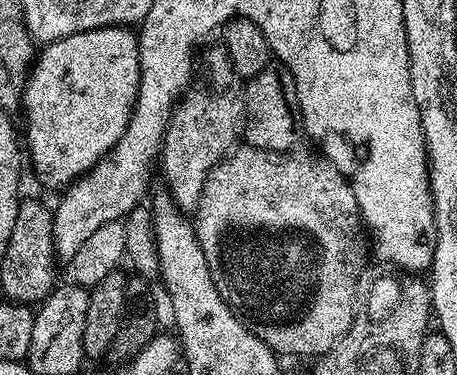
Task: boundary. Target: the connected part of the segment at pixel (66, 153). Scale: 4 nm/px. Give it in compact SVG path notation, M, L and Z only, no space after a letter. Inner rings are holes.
M106 26L96 30L77 32L73 36L59 38L56 42L48 42L38 51L32 65L31 73L27 75L27 87L23 89L22 105L27 106L27 142L25 138L25 154L31 157L31 166L35 174L48 186L49 189L58 191L66 188L72 182L88 174L97 163L102 162L127 132L127 125L131 123L131 115L135 113L135 102L139 98L139 77L141 64L139 63L139 39L134 29L126 26Z

